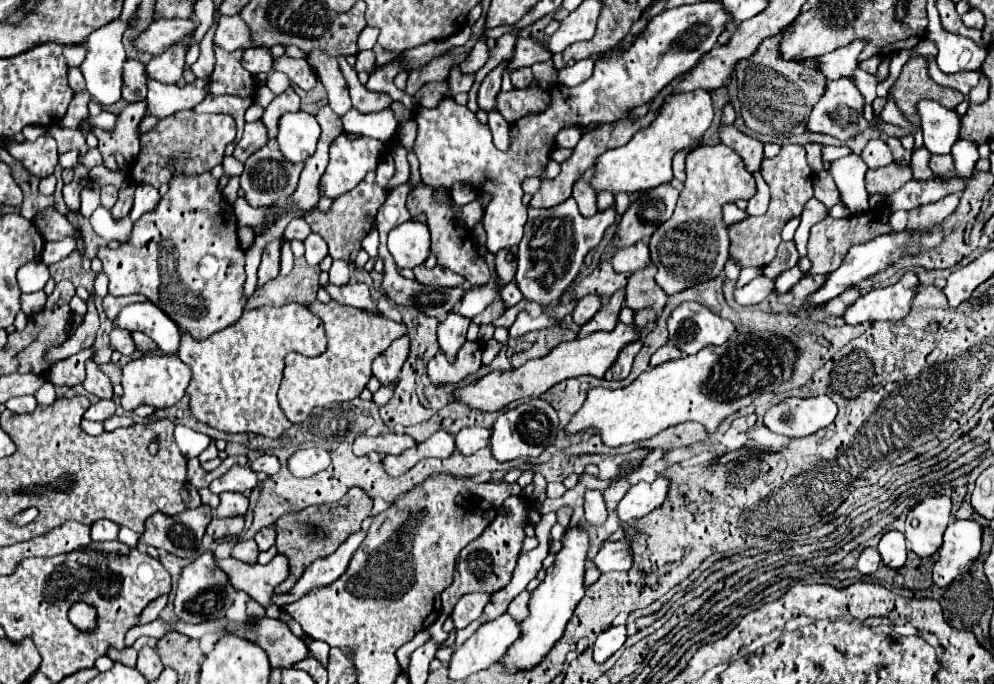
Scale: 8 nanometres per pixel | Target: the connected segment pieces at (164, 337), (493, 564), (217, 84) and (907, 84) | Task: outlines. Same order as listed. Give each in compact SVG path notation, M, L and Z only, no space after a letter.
M132 303L120 311L116 317L116 327L126 327L130 331L144 331L150 339L158 343L164 353L178 353L182 341L182 329L164 311L156 309L154 303Z
M510 495L504 501L506 513L498 513L496 519L486 527L486 531L478 539L474 539L474 543L466 545L460 551L458 563L456 563L456 569L454 569L454 579L452 579L450 587L446 587L444 593L442 593L442 611L446 615L452 613L454 605L458 603L458 599L462 595L474 593L474 591L496 593L510 583L514 565L516 565L518 555L520 555L522 541L526 539L524 527L530 523L528 521L528 507L530 507L530 501L526 497Z
M214 45L216 55L216 69L210 75L209 92L212 95L238 95L238 97L254 97L256 93L256 79L242 67L244 49L224 51L222 47Z
M910 57L910 61L902 67L898 81L892 85L890 95L894 97L896 105L904 111L904 115L912 121L918 121L918 99L934 99L942 103L946 109L954 109L960 101L964 101L964 95L960 91L942 87L930 79L926 59L922 57Z

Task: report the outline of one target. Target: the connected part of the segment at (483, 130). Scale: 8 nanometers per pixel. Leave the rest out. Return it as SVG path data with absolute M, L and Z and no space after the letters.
M716 1L682 5L652 17L646 29L632 39L628 49L616 47L606 51L596 61L594 73L588 81L574 89L554 85L550 89L550 105L546 111L528 113L510 123L508 151L496 149L490 127L480 123L468 107L458 105L452 97L442 99L434 109L420 105L414 113L414 121L418 123L414 153L420 161L422 181L432 187L462 181L472 185L478 193L486 191L492 199L482 219L488 235L488 251L498 253L500 249L518 245L528 218L527 206L522 205L522 181L526 177L544 179L556 135L570 125L586 127L590 123L612 123L614 119L624 119L628 109L650 103L674 77L692 69L700 57L716 45L716 39L728 21L730 17Z

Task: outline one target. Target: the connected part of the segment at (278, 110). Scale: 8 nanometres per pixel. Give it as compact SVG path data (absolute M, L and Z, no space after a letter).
M288 87L282 95L278 95L278 97L268 105L268 109L266 109L264 115L262 115L262 121L264 121L266 127L268 127L270 139L274 139L274 135L276 135L276 131L278 131L278 119L280 119L284 113L288 113L288 111L298 111L298 109L300 109L300 97L296 95L294 87Z

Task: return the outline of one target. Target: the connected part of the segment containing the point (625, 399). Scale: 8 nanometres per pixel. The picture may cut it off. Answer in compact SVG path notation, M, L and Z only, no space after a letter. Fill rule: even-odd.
M770 331L742 333L724 345L710 345L696 355L684 355L676 361L650 367L628 387L592 389L566 431L594 429L608 447L640 443L684 421L698 421L706 427L708 435L714 435L726 417L790 381L796 361L798 347L790 339Z

